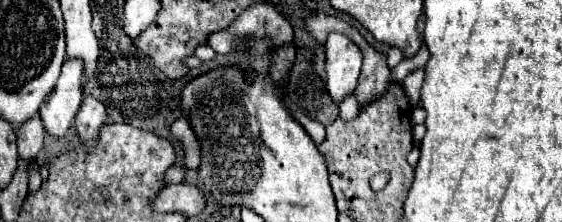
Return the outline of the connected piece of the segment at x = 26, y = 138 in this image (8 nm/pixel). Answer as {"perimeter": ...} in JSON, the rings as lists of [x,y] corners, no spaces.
{"perimeter":[[[32,117],[30,121],[26,121],[18,131],[18,155],[20,159],[28,161],[30,165],[34,165],[38,153],[42,151],[42,143],[44,143],[44,125],[40,121],[40,117]]]}

